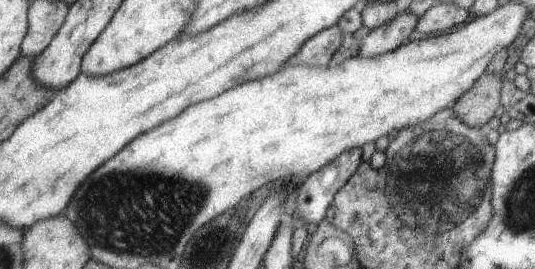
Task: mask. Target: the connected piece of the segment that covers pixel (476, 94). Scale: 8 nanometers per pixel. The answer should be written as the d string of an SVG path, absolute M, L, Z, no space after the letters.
M484 72L474 86L452 105L455 115L470 128L485 128L501 104L503 77Z

